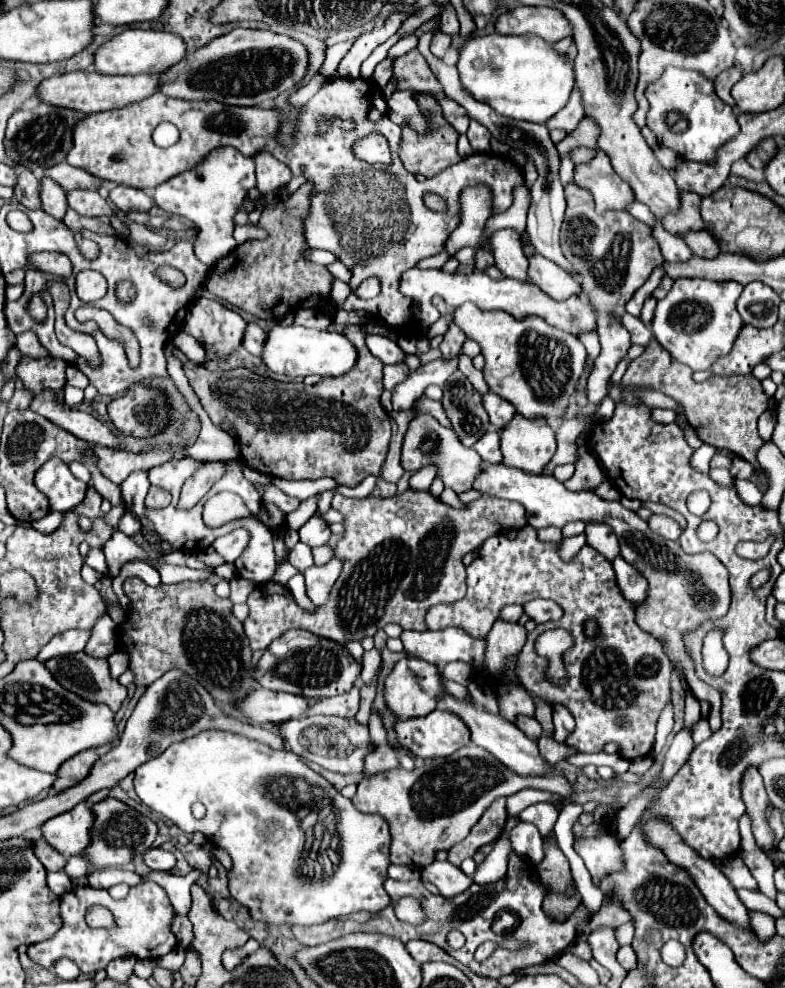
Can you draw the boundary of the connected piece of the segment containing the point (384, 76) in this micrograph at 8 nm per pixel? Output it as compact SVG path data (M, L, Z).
M385 57L377 67L375 67L375 73L373 73L373 83L379 87L379 89L383 89L385 85L387 85L387 81L391 79L391 67L393 67L393 57Z

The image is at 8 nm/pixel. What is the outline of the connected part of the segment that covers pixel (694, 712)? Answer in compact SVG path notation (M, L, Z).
M687 693L685 698L685 709L684 709L684 723L685 729L691 729L691 727L697 723L701 718L700 702L692 693Z

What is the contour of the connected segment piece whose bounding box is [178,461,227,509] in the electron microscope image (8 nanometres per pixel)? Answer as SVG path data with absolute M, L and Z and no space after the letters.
M205 461L201 463L195 473L184 483L178 507L181 509L190 509L195 506L213 487L217 479L221 479L227 471L227 463L223 461Z

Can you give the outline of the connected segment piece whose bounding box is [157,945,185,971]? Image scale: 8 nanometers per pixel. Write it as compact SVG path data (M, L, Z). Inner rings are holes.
M179 945L179 947L175 947L171 953L167 953L167 957L157 959L157 965L173 971L173 969L181 969L183 961L185 961L185 951L183 951L183 947Z

